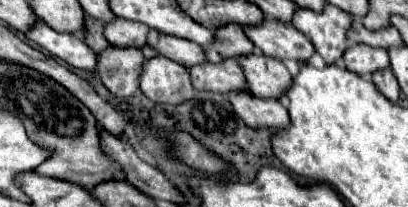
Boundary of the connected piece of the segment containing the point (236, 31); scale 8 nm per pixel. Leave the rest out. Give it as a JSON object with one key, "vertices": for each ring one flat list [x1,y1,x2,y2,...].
{"vertices":[[224,24,214,30,214,42,204,48,208,62,218,62,224,58,236,58,254,52,254,44,248,40,248,36,242,32,240,24]]}

